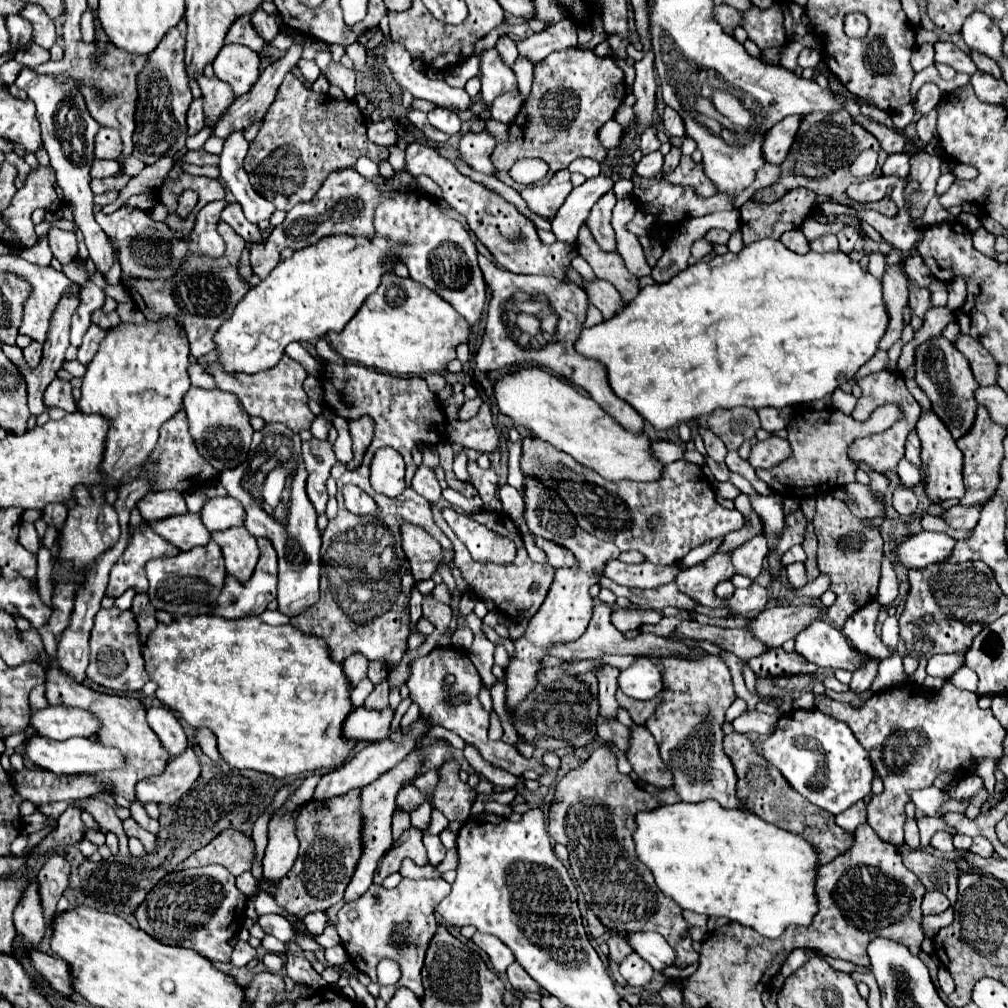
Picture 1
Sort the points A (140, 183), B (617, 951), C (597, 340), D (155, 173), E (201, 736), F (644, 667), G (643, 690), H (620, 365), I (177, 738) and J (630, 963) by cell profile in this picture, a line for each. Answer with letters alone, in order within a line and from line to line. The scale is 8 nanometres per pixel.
A D
B
C H
E
F G
I
J

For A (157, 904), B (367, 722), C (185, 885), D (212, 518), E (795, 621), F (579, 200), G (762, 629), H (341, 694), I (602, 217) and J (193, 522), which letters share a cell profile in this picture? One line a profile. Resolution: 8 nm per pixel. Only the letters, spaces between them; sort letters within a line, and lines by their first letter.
A C
B
D
E G
F
H
I
J

